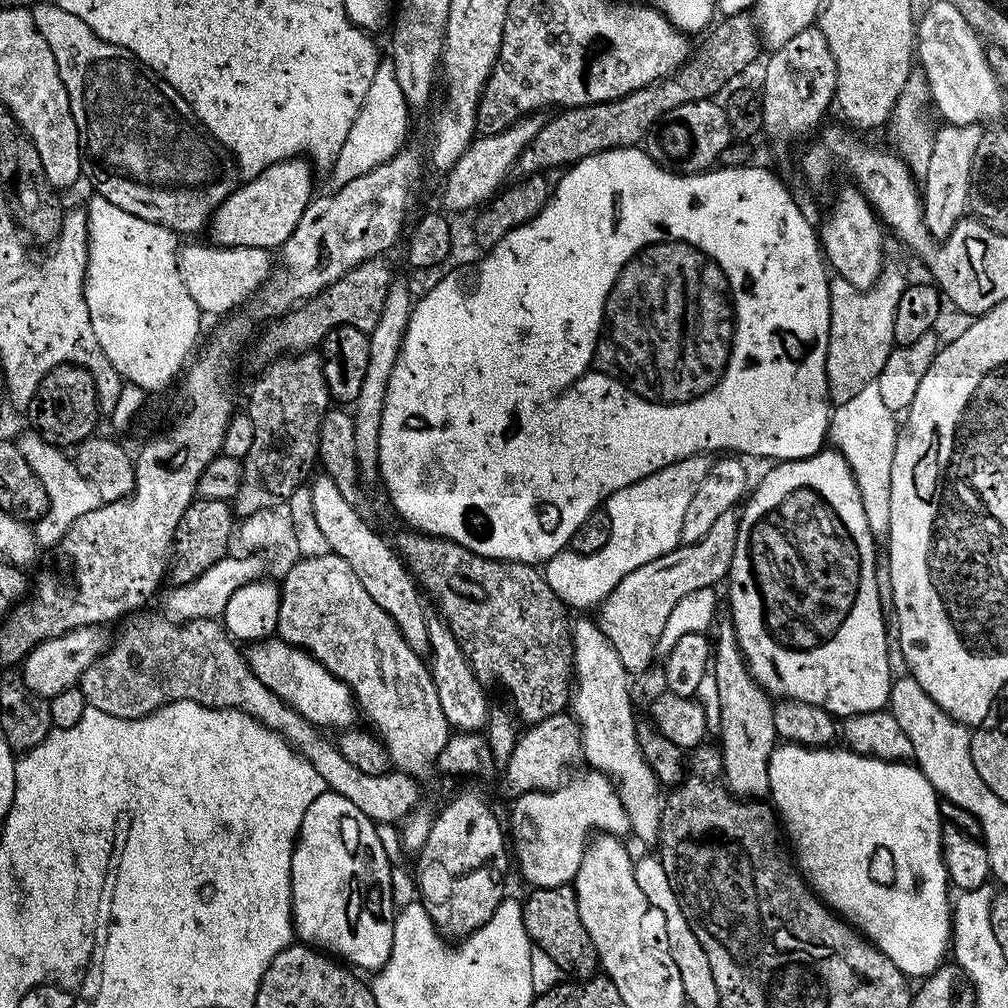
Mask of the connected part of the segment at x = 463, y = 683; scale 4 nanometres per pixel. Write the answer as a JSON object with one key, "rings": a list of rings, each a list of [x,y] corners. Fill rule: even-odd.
{"rings":[[[440,618],[428,621],[428,650],[432,681],[438,690],[438,702],[442,706],[442,714],[446,714],[449,725],[456,730],[467,730],[479,733],[487,725],[490,703],[480,689],[481,681],[472,671],[468,655],[455,640],[454,634]]]}

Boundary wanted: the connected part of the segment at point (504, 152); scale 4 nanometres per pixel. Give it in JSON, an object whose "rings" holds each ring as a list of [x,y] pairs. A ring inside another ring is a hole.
{"rings":[[[529,114],[521,116],[506,130],[502,130],[498,134],[477,135],[473,139],[472,145],[462,154],[462,158],[458,158],[456,165],[446,173],[445,180],[448,181],[444,184],[444,204],[449,208],[447,211],[452,213],[464,212],[467,208],[472,207],[475,209],[495,196],[505,183],[504,178],[508,171],[517,165],[524,147],[532,141],[534,134],[538,134],[541,123],[539,115]]]}

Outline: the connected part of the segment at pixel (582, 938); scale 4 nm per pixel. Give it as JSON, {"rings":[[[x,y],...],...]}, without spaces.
{"rings":[[[575,887],[532,888],[528,897],[523,897],[524,925],[529,940],[537,949],[540,948],[565,972],[565,977],[576,982],[591,980],[598,972],[598,961],[594,942],[578,918],[578,902]]]}

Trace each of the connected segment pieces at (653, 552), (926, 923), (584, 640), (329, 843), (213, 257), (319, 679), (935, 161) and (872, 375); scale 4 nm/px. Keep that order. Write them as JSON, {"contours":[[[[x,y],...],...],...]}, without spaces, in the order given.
{"contours":[[[[707,455],[688,456],[607,497],[606,511],[612,523],[611,540],[628,572],[680,547],[682,514],[686,514],[690,498],[694,498],[694,490],[698,490],[698,482],[702,482],[711,469],[712,460]]],[[[777,743],[768,763],[768,773],[770,774],[768,790],[771,803],[786,829],[786,836],[790,844],[790,839],[792,839],[793,845],[791,844],[791,847],[794,849],[795,863],[812,891],[817,893],[833,912],[839,914],[853,928],[863,933],[871,943],[879,948],[882,954],[886,954],[886,958],[890,958],[890,962],[894,962],[894,966],[898,966],[898,970],[902,970],[905,976],[909,978],[915,978],[915,976],[927,978],[941,964],[945,963],[950,952],[952,938],[952,904],[950,903],[950,896],[948,900],[950,881],[942,858],[942,842],[940,841],[942,827],[941,801],[938,799],[938,794],[932,783],[922,775],[915,763],[899,760],[879,760],[876,756],[859,756],[857,752],[853,752],[847,747],[836,747],[807,748],[801,744]]],[[[573,619],[570,631],[574,673],[570,712],[580,726],[583,759],[588,759],[589,769],[604,773],[612,781],[628,815],[631,835],[636,835],[644,844],[655,845],[660,839],[662,785],[642,758],[642,750],[636,741],[638,720],[632,717],[632,696],[628,693],[630,673],[622,666],[618,650],[610,646],[595,619]]],[[[325,790],[318,798],[314,798],[314,802],[310,802],[310,810],[306,810],[306,814],[302,818],[300,835],[296,837],[296,845],[292,851],[292,865],[290,866],[292,926],[295,935],[303,943],[309,946],[315,946],[317,949],[323,950],[325,953],[347,962],[353,969],[361,970],[360,968],[365,968],[368,974],[379,972],[385,962],[390,958],[392,947],[394,946],[394,922],[396,921],[396,912],[392,907],[392,899],[390,898],[390,874],[392,873],[394,864],[393,861],[388,861],[388,852],[384,849],[384,844],[380,841],[380,836],[376,831],[378,831],[378,828],[374,821],[366,818],[366,814],[362,814],[362,810],[358,810],[358,806],[354,806],[354,802],[342,798],[342,794]]],[[[211,243],[188,244],[179,249],[178,263],[180,266],[180,277],[194,302],[200,307],[201,313],[212,316],[220,316],[223,312],[230,312],[238,307],[243,300],[248,300],[257,295],[268,283],[272,272],[272,260],[269,249],[266,248],[221,248]]],[[[269,638],[249,643],[246,657],[258,682],[274,690],[274,694],[278,694],[282,702],[289,704],[298,714],[302,714],[302,718],[306,718],[317,728],[343,730],[357,723],[358,709],[355,700],[352,699],[352,691],[337,676],[330,674],[330,670],[326,670],[322,662],[318,662],[304,649],[296,648],[279,638]]],[[[945,123],[944,128],[935,129],[932,141],[934,150],[930,150],[930,166],[926,166],[926,174],[922,178],[922,203],[924,206],[924,221],[926,230],[932,235],[932,239],[937,242],[943,242],[948,235],[958,226],[960,220],[965,219],[970,205],[970,166],[974,166],[974,150],[978,150],[980,133],[982,131],[980,124],[949,124]]],[[[885,267],[872,288],[858,290],[850,282],[836,278],[829,283],[828,301],[830,302],[830,330],[828,331],[828,357],[826,374],[828,375],[828,399],[833,405],[847,402],[862,390],[862,386],[875,384],[886,358],[893,350],[894,310],[898,310],[898,298],[902,298],[906,279],[896,268]]]]}

